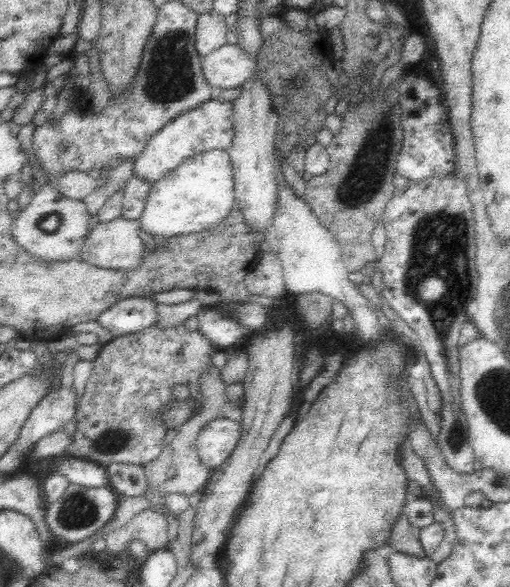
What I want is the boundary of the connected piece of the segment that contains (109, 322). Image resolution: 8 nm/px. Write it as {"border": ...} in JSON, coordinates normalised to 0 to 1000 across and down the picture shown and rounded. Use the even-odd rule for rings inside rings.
{"border":[[[257,504],[229,513],[186,547],[212,562],[222,574],[269,567],[306,550],[310,543],[308,518],[294,508]]]}

